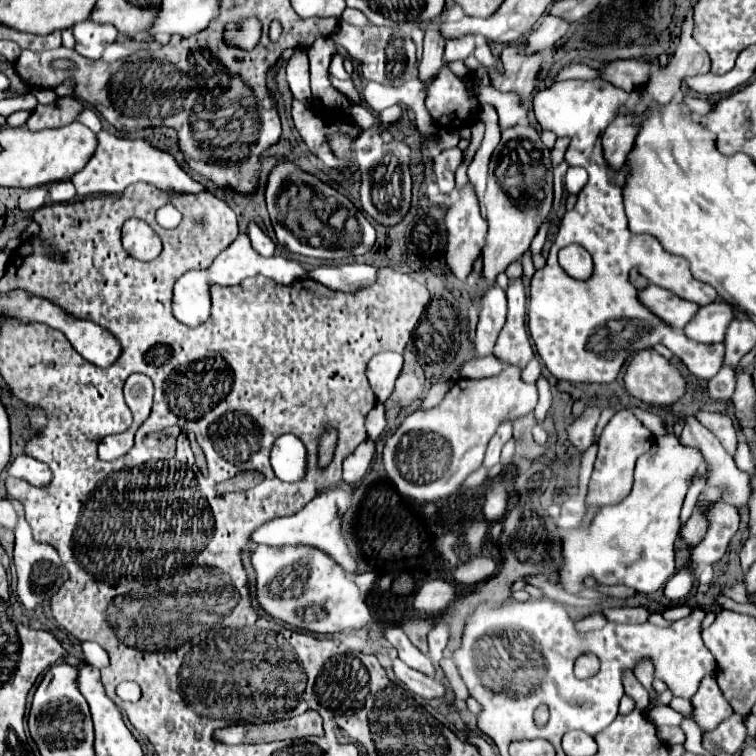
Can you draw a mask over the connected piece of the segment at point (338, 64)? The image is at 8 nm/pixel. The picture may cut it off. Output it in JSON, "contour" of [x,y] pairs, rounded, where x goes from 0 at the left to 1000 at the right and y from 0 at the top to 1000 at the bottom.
{"contour":[[[448,70],[440,73],[440,81],[435,86],[435,97],[443,99],[446,104],[462,104],[462,97],[454,91],[454,75]]]}

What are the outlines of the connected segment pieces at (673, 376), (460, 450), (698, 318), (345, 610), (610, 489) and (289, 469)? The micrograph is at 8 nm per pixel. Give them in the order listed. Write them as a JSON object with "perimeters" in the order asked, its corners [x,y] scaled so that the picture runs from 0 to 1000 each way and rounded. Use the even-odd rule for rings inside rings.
{"perimeters":[[[[866,462],[843,464],[827,491],[829,517],[851,533],[896,533],[909,515],[906,499]]],[[[668,483],[668,488],[655,499],[607,501],[581,536],[570,541],[546,544],[541,552],[536,552],[533,562],[512,581],[507,594],[509,623],[533,657],[549,660],[554,665],[567,665],[575,660],[594,657],[612,642],[612,636],[626,623],[631,623],[639,615],[644,586],[657,570],[660,560],[665,554],[679,557],[689,549],[697,549],[708,541],[708,536],[710,536],[710,512],[694,507],[689,501],[689,488],[681,483]]],[[[943,398],[925,409],[925,414],[914,422],[914,427],[903,435],[903,440],[927,454],[948,454],[959,446],[962,430],[970,425],[970,406],[959,398]]],[[[343,721],[332,745],[340,755],[340,795],[366,821],[406,832],[414,840],[443,840],[480,829],[491,813],[478,792],[475,776],[459,755],[433,731],[403,721],[356,724]]],[[[829,541],[816,544],[811,549],[811,554],[800,562],[798,573],[795,573],[792,599],[790,599],[790,610],[787,610],[782,636],[779,636],[779,652],[776,652],[774,663],[779,668],[792,668],[792,671],[821,665],[832,655],[832,649],[837,644],[840,610],[861,589],[864,589],[864,575],[843,557],[843,552],[837,546],[832,546]]],[[[372,575],[358,597],[364,628],[377,639],[396,639],[406,623],[406,594],[390,575]]]]}

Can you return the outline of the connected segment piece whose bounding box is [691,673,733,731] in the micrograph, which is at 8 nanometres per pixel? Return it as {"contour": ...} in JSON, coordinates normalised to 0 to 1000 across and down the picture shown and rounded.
{"contour":[[[935,893],[927,901],[925,914],[914,922],[917,930],[917,943],[914,951],[930,964],[930,967],[940,967],[946,964],[959,948],[964,948],[970,943],[967,933],[959,927],[959,922],[954,919],[946,893]]]}

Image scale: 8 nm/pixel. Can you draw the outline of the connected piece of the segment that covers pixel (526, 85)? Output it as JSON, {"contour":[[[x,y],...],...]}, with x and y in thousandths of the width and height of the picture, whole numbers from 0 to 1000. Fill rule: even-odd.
{"contour":[[[692,57],[671,60],[663,70],[665,94],[649,91],[649,112],[660,120],[684,120],[692,134],[705,128],[713,91],[718,86],[716,73],[689,73]]]}

